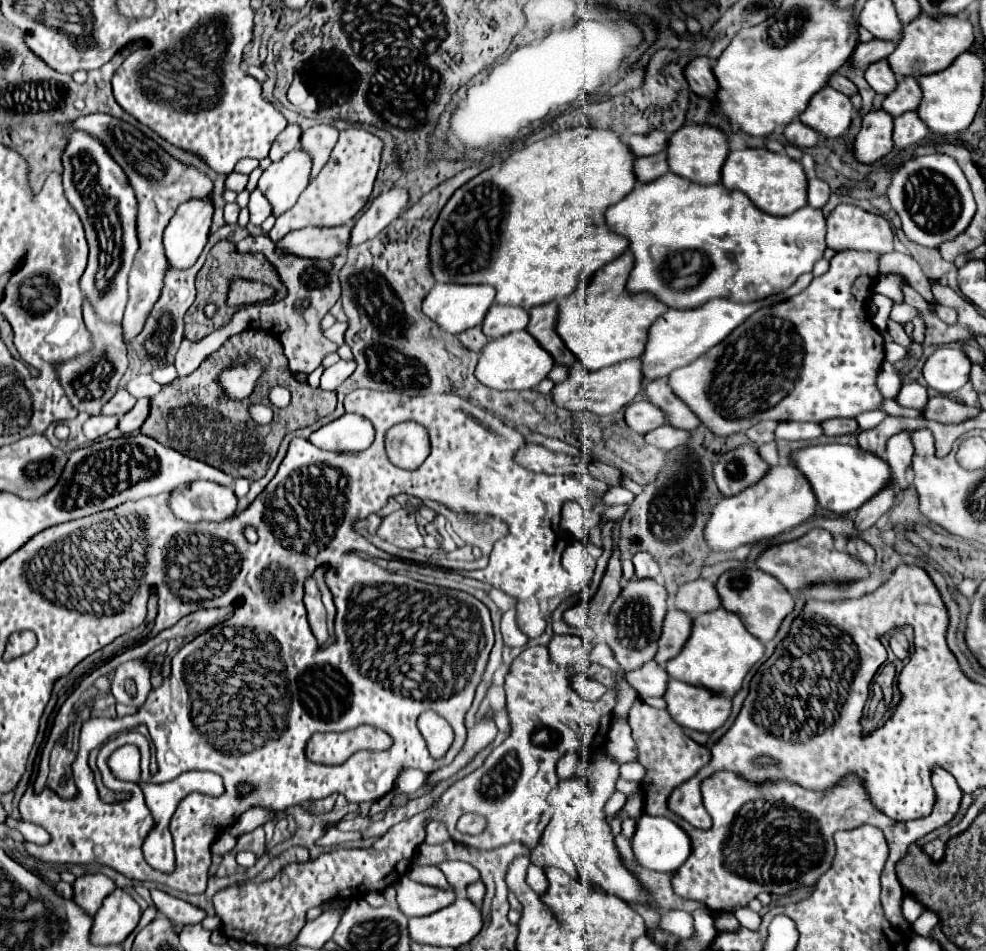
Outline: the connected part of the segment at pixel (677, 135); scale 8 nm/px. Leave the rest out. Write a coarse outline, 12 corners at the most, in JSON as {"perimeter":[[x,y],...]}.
{"perimeter":[[685,123],[669,137],[673,173],[711,185],[721,181],[727,135]]}

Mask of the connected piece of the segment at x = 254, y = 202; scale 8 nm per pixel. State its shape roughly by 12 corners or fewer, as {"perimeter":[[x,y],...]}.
{"perimeter":[[259,189],[251,193],[251,223],[261,225],[273,207]]}

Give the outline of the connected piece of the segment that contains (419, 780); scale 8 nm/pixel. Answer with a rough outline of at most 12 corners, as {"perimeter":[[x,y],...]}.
{"perimeter":[[403,769],[395,781],[397,795],[415,793],[427,775],[419,769]]}

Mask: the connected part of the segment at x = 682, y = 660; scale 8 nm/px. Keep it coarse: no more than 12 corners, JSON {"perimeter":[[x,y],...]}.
{"perimeter":[[721,607],[693,619],[665,669],[733,697],[763,643]]}

